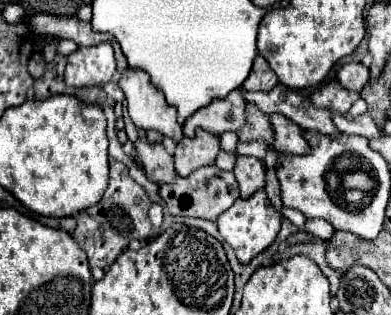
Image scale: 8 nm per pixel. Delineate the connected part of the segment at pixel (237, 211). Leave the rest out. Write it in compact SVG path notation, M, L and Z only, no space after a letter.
M257 190L247 200L237 198L235 204L217 218L215 224L221 232L221 236L225 238L225 242L235 250L239 262L249 264L251 258L255 258L259 252L269 248L273 244L273 240L277 238L279 228L281 228L281 214L271 206L267 194L263 190Z

